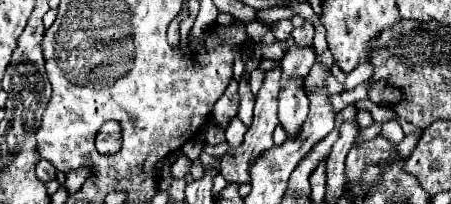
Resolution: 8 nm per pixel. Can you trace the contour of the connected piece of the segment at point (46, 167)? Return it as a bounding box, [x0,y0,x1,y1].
[36,158,56,182]

